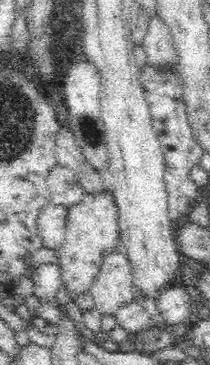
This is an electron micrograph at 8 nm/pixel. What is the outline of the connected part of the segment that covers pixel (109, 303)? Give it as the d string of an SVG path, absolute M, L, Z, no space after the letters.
M122 248L104 258L103 265L87 292L93 296L95 308L103 316L111 315L119 307L133 302L130 276L131 266Z

